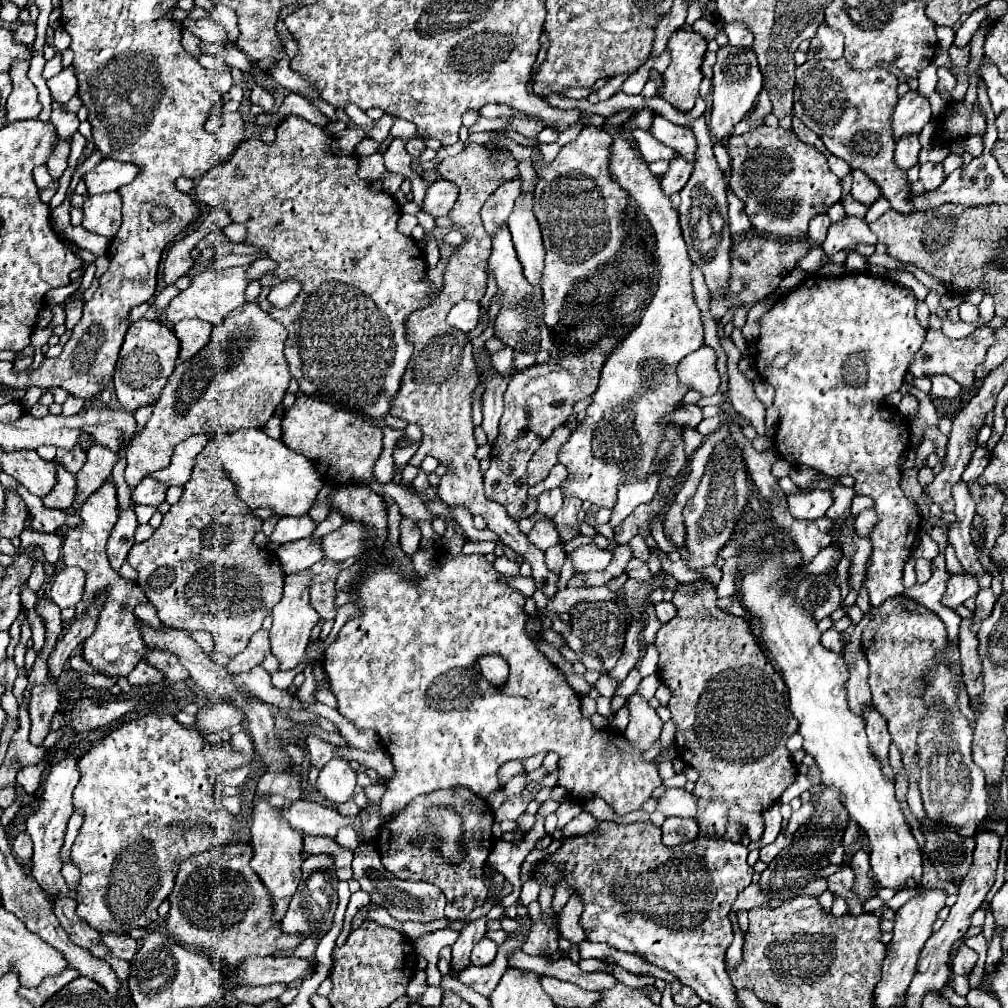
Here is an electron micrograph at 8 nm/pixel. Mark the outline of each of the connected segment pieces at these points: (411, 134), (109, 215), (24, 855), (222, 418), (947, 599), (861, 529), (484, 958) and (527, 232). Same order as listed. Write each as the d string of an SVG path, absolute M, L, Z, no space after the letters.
M396 118L390 134L392 134L394 138L400 138L402 142L408 142L408 140L416 138L416 124L406 122L406 120L402 120L402 118Z
M118 192L88 196L82 206L82 212L84 212L82 226L88 232L94 232L106 238L114 238L122 224L120 210L122 210L122 198Z
M22 832L22 834L18 834L18 836L14 838L12 850L14 850L14 854L16 854L16 858L18 858L20 862L24 862L24 864L30 862L30 858L32 858L32 840L28 838L26 832Z
M246 302L244 306L236 308L236 312L230 312L226 320L214 328L212 340L206 348L202 348L192 360L180 362L172 376L168 378L168 384L164 386L160 400L154 406L154 412L148 420L148 424L132 438L132 442L126 448L126 484L130 492L140 484L140 480L156 470L162 470L170 464L170 456L176 448L176 444L184 442L186 438L195 434L228 434L238 428L262 428L282 402L288 384L292 380L288 372L288 364L284 358L284 342L286 342L286 330L280 322L276 322L268 312L264 312L256 302Z
M970 574L950 576L948 586L946 586L946 592L944 592L944 596L942 596L940 602L942 602L946 608L956 610L958 606L964 604L966 598L970 598L970 596L974 596L974 594L978 594L978 592L980 592L980 586L978 586L978 582L976 582L974 576L970 576Z
M875 507L861 511L855 520L855 529L860 536L867 537L878 521Z
M482 938L482 940L474 946L472 956L470 956L470 962L472 962L474 966L484 966L484 964L488 964L488 962L494 960L496 950L498 950L498 946L496 946L490 938Z
M518 202L508 218L514 248L524 266L524 276L532 286L540 286L544 268L544 246L538 220L532 212L532 202Z

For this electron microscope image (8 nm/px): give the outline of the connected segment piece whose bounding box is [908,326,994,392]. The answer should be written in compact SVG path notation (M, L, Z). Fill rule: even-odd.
M980 326L974 330L972 336L962 338L962 340L950 340L948 336L942 334L942 330L928 330L924 344L920 346L920 350L916 352L916 356L912 358L912 364L908 368L910 374L914 374L914 378L920 376L934 376L934 374L944 374L950 372L952 378L956 378L956 382L962 388L968 388L970 392L974 386L974 370L978 364L984 362L988 348L994 344L994 330L988 326Z

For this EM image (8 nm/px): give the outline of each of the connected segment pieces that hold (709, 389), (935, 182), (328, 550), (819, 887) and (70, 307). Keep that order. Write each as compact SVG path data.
M708 346L692 352L682 360L682 366L678 366L678 376L682 384L692 386L702 396L716 394L720 384L720 376L716 370L716 352Z
M926 162L926 164L920 164L920 180L924 184L924 188L930 192L930 190L936 190L942 182L944 182L944 166L942 164L932 164L932 162Z
M346 522L336 532L330 532L328 536L324 536L324 542L322 542L324 556L336 562L342 562L350 556L362 556L364 536L368 536L368 528L360 528L360 524Z
M822 878L808 883L803 889L799 890L797 896L812 894L819 897L825 890L827 890L827 878Z
M72 294L68 300L66 300L66 328L70 330L70 328L74 328L76 326L76 322L80 320L80 316L82 316L82 296L78 296L78 294Z

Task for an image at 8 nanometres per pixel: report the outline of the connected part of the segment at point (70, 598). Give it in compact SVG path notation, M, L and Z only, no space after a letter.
M62 568L50 588L50 598L60 608L76 606L84 594L84 572L80 568Z

